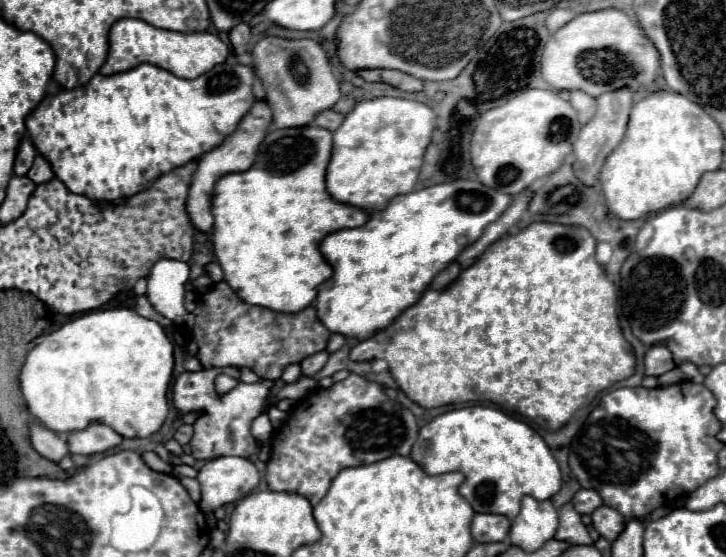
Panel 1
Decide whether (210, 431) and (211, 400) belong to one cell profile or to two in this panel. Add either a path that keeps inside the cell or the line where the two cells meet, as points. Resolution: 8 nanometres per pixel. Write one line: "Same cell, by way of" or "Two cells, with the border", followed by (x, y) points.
Same cell, by way of (215, 418)

